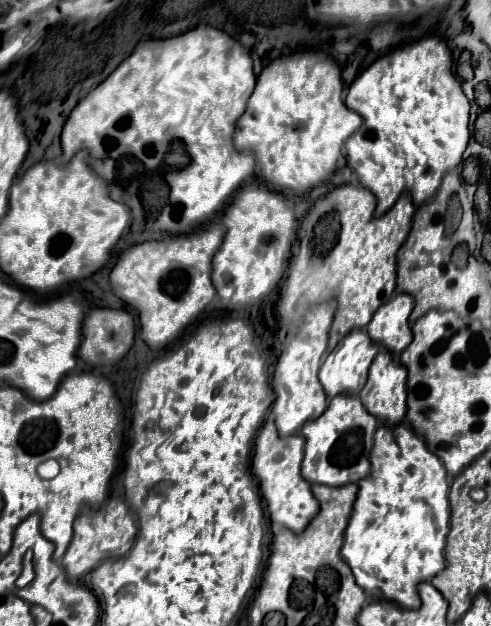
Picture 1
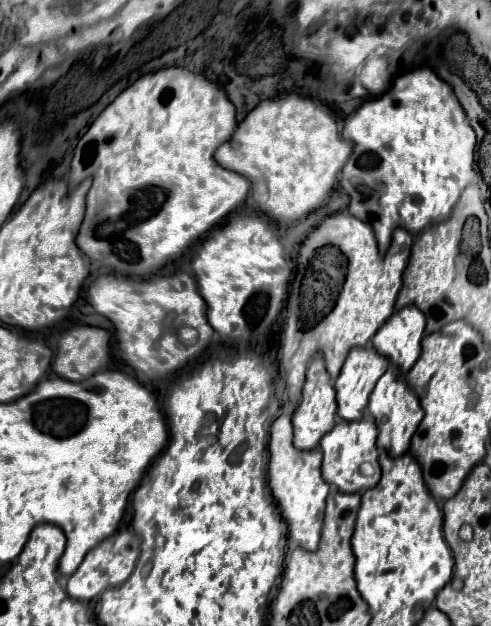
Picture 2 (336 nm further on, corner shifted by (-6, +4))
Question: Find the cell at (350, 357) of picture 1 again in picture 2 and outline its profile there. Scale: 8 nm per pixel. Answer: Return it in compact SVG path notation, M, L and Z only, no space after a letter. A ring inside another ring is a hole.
M372 346L350 350L334 384L338 416L342 420L360 420L364 416L368 396L388 366L390 360L380 356Z

